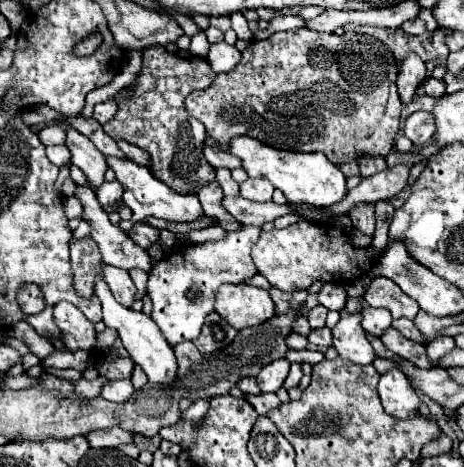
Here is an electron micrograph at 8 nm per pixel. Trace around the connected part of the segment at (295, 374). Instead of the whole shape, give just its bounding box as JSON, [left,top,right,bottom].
[284,364,302,390]

